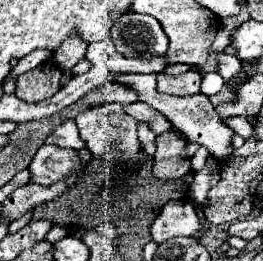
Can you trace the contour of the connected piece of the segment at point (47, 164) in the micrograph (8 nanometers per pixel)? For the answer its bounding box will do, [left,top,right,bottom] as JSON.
[29,145,81,187]

